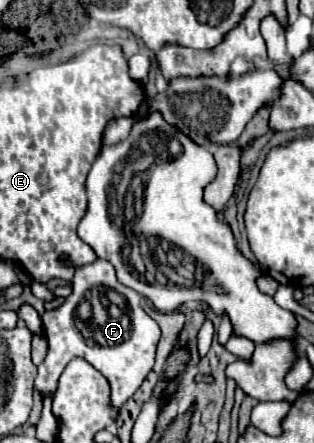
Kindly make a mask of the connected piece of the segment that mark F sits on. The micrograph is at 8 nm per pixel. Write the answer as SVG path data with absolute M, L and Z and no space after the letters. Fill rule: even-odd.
M97 259L89 265L79 267L79 271L75 271L71 287L73 287L71 295L57 309L49 309L49 311L43 313L43 329L45 329L49 349L47 349L47 355L45 355L43 363L39 365L39 373L37 373L37 379L35 379L35 389L41 393L41 397L53 397L55 391L57 391L59 375L63 373L67 363L73 357L81 357L89 365L93 365L99 373L103 373L103 377L109 381L111 409L117 411L141 387L143 379L147 377L147 373L153 367L155 347L157 347L159 335L161 335L159 325L141 309L141 305L139 305L141 295L135 289L121 285L115 277L115 269L105 259Z

